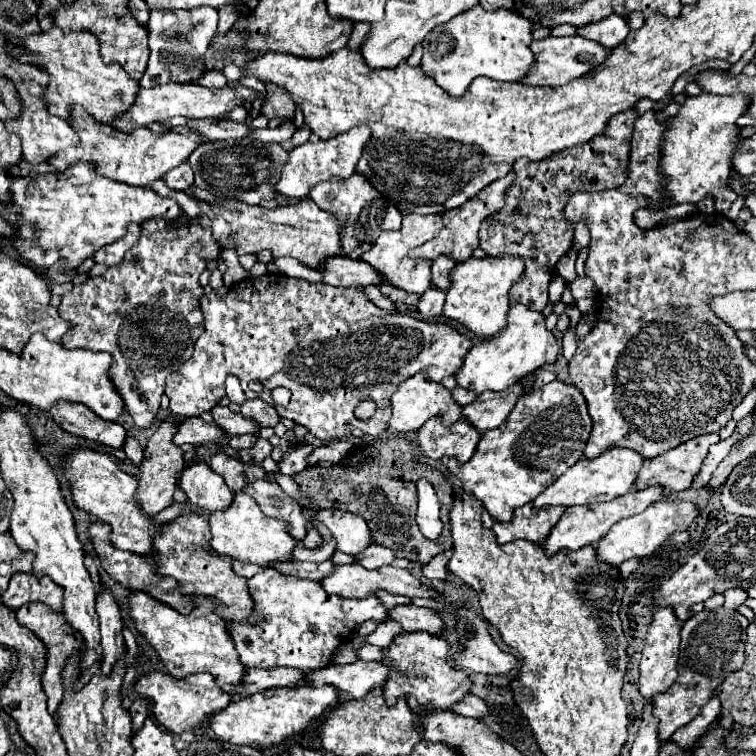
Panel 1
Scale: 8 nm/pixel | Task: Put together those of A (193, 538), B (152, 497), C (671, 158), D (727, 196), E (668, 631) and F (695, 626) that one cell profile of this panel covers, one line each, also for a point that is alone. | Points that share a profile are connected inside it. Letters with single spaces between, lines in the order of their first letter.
A
B
C D
E
F

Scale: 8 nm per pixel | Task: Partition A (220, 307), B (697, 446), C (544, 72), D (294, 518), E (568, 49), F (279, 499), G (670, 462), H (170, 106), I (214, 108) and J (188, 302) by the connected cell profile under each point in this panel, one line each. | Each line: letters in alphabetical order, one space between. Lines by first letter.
A
B G
C E
D F
H I
J

